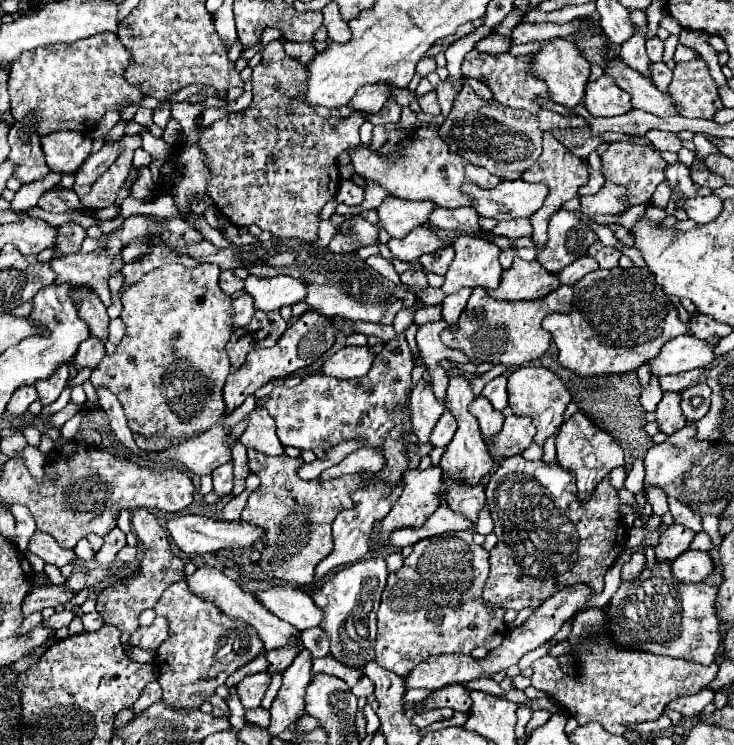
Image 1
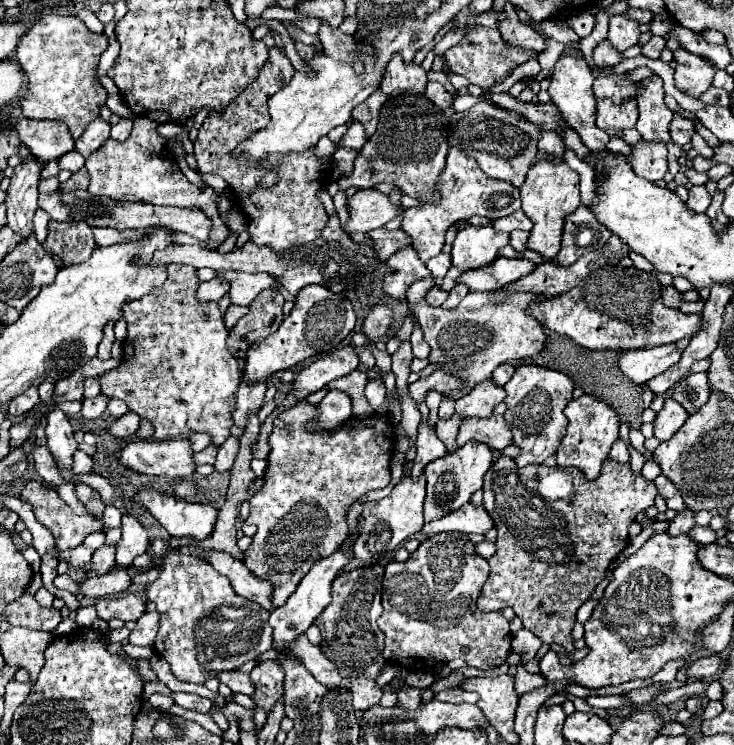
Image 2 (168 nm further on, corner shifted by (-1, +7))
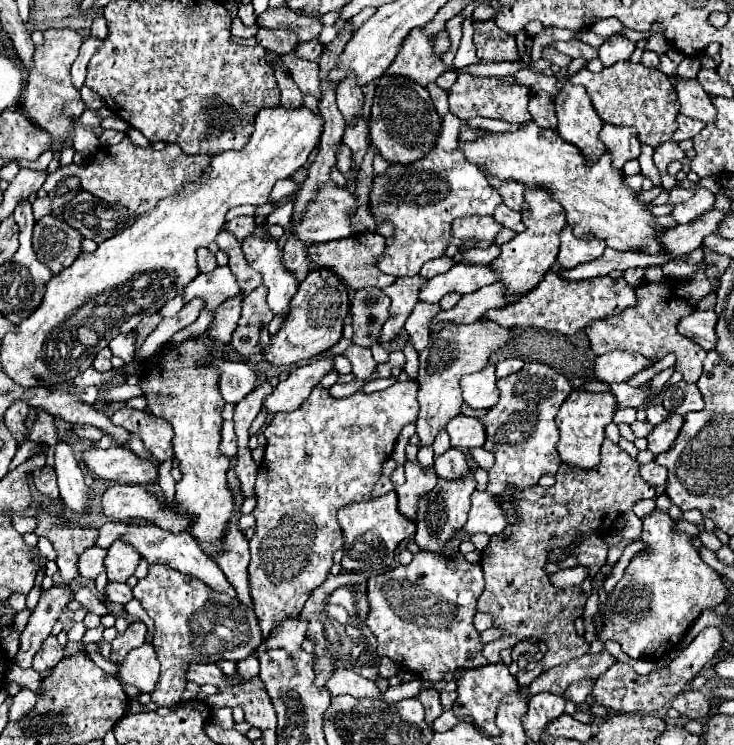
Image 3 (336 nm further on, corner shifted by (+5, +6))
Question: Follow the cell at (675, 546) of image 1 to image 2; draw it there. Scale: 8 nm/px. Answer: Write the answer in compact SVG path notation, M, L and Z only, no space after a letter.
M696 526L692 532L688 532L696 542L700 544L714 544L718 540L716 532L710 526Z

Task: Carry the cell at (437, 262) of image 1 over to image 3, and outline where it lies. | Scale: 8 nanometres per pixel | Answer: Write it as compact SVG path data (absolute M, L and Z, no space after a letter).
M442 255L442 257L432 259L432 261L428 261L426 265L422 265L420 275L426 277L426 279L432 279L432 277L436 277L436 275L440 275L440 273L446 273L450 267L452 267L452 259L446 257L446 255Z

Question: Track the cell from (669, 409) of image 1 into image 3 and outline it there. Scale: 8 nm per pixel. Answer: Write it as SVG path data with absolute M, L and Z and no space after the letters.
M670 413L660 425L656 425L652 429L652 433L648 435L648 449L654 453L654 455L660 455L664 453L664 449L670 449L672 447L672 441L676 439L680 427L682 427L684 419L682 415L678 413Z

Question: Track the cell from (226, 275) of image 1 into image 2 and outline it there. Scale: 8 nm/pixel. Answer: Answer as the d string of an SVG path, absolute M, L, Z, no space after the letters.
M210 280L210 282L198 284L196 298L198 298L200 302L212 302L212 300L218 302L226 292L228 292L226 280Z

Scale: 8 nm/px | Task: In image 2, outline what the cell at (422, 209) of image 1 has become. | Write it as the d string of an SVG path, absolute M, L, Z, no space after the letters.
M358 190L348 198L350 220L344 226L344 232L370 232L382 228L400 212L402 208L394 206L386 194L378 190Z

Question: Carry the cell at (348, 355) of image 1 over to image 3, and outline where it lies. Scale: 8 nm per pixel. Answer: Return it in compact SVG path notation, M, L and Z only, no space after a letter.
M322 357L316 361L310 361L290 373L290 377L266 397L264 407L268 413L278 413L278 411L294 411L298 409L310 391L320 383L324 375L328 375L334 369L334 359L332 357Z

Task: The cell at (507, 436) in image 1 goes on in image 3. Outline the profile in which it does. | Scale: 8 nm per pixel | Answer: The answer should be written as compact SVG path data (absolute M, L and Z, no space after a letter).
M458 415L448 421L446 431L450 435L450 445L458 449L482 447L486 443L486 427L478 417Z

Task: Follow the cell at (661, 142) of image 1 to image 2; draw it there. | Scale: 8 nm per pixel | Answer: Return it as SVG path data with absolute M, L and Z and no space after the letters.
M674 114L670 124L670 136L678 146L688 144L694 132L696 132L696 120L688 120L688 118L682 118L680 114Z

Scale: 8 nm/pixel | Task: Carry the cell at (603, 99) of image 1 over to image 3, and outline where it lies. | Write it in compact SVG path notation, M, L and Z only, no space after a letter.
M604 123L600 131L600 141L606 145L606 149L612 153L614 167L622 169L622 165L630 159L636 159L640 155L640 141L638 131L626 125L612 125Z

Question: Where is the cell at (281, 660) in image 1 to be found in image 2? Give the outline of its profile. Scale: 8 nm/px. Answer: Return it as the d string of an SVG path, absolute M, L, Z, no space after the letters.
M266 660L256 664L256 668L250 672L250 680L254 684L254 694L250 696L256 704L256 708L266 710L266 714L274 708L274 704L284 696L282 680L284 672L276 660Z

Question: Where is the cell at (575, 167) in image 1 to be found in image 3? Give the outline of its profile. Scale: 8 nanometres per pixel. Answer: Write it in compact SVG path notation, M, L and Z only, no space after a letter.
M526 187L522 221L528 229L512 237L506 245L502 245L500 257L492 261L494 267L500 271L502 283L506 285L506 289L510 289L510 293L524 293L532 289L536 283L544 279L544 275L556 263L556 255L560 247L560 233L566 227L566 213L560 203L552 201L552 193L546 187L538 187L538 189Z

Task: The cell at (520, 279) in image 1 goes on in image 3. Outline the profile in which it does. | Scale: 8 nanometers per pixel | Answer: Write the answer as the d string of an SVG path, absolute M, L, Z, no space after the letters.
M462 263L462 265L454 265L448 273L430 279L428 285L422 287L418 299L428 303L438 303L444 293L456 291L460 295L466 295L482 289L484 285L492 285L496 281L500 281L500 273L492 265Z

